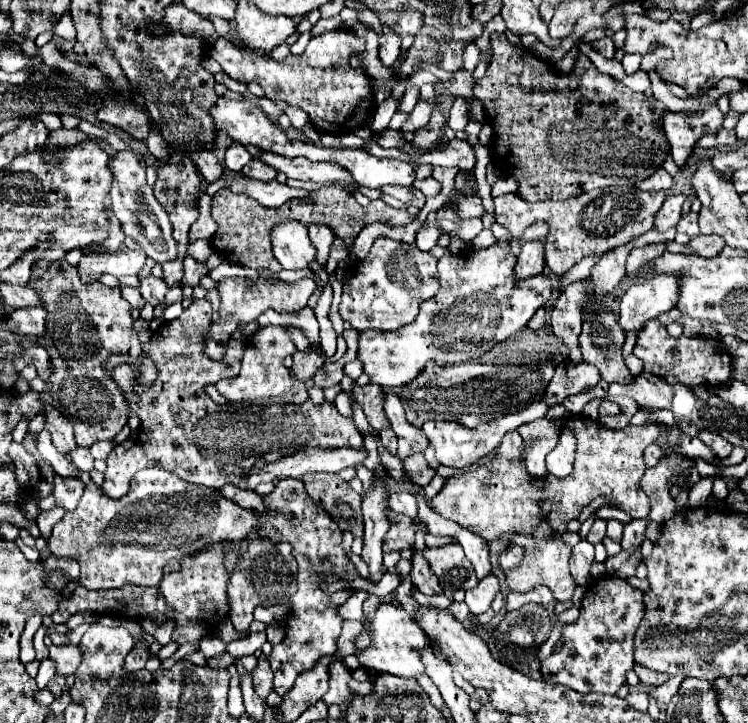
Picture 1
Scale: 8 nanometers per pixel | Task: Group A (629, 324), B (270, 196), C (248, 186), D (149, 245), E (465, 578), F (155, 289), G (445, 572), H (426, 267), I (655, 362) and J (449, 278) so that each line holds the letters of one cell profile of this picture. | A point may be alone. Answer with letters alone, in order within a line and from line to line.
A
B C
D
E G
F
H
I
J

